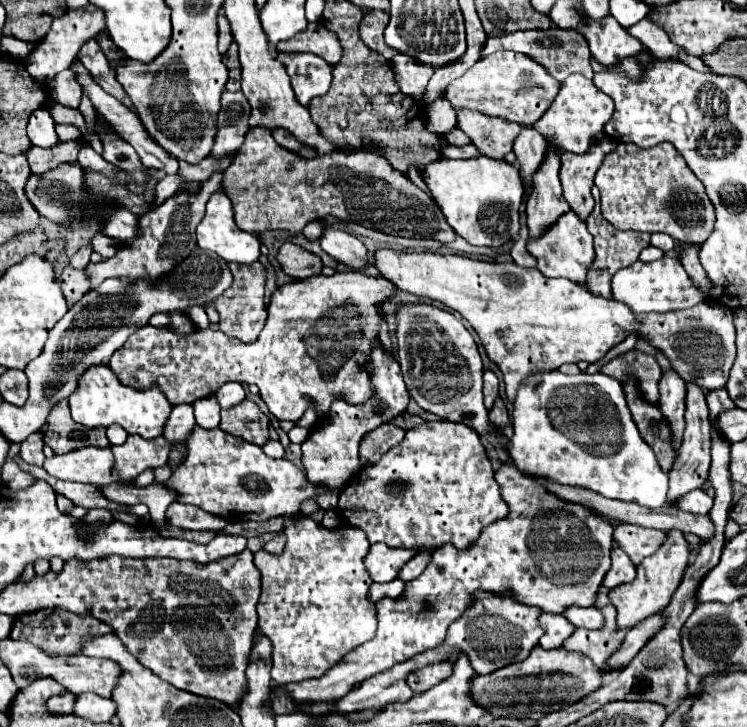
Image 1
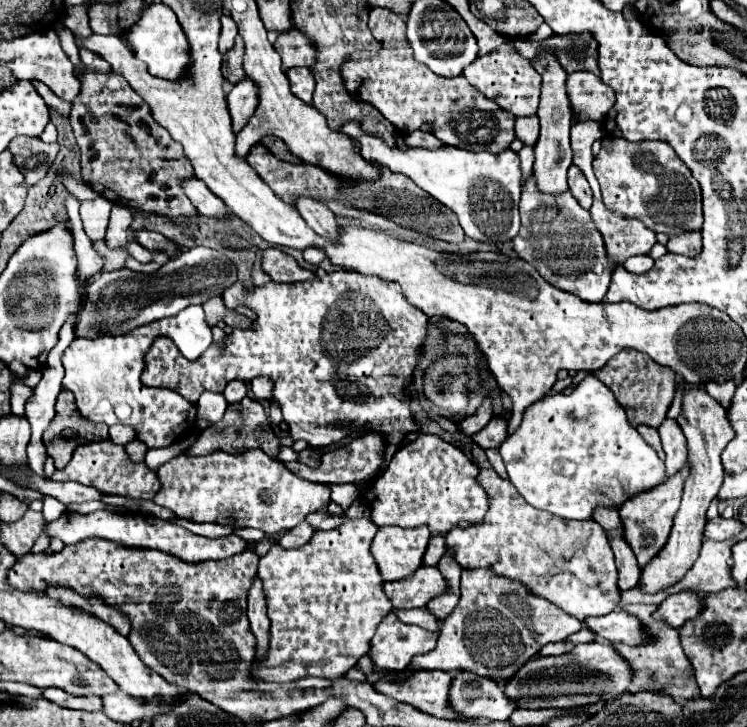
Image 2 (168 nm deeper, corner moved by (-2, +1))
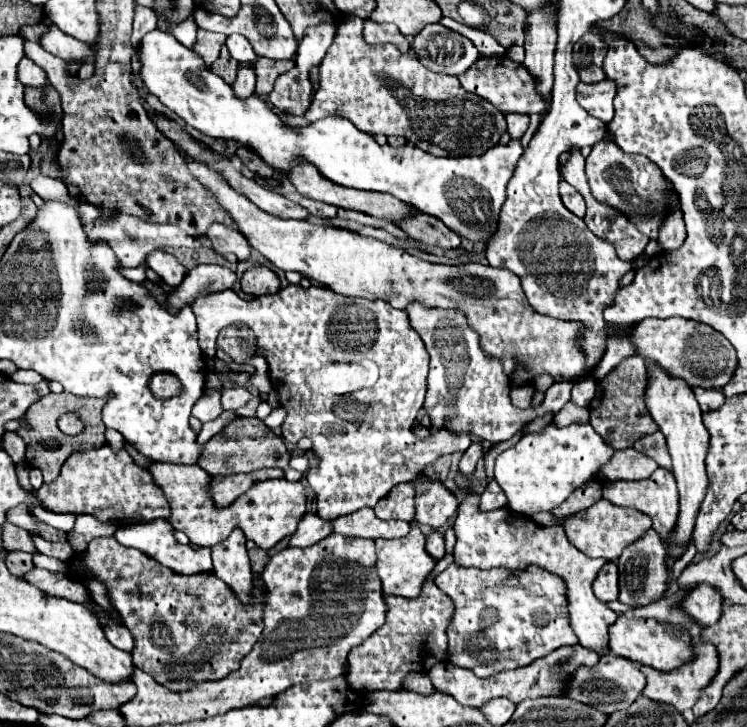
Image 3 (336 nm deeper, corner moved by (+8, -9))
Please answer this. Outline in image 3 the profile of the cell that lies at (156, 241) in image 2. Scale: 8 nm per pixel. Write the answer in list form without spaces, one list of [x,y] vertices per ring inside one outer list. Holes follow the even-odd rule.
[[[155,251],[153,255],[149,255],[147,265],[169,285],[169,287],[179,287],[183,277],[187,275],[187,269],[169,253],[161,253]]]

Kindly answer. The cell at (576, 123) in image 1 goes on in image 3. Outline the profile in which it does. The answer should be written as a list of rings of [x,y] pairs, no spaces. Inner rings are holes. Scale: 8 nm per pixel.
[[[611,79],[587,85],[577,85],[577,101],[579,105],[593,117],[609,123],[613,119],[613,97],[617,93],[617,83]]]

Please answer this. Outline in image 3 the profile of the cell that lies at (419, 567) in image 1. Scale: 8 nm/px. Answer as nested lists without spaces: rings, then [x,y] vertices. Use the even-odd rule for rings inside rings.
[[[431,531],[427,535],[427,551],[435,559],[441,559],[445,555],[445,537],[441,531]]]

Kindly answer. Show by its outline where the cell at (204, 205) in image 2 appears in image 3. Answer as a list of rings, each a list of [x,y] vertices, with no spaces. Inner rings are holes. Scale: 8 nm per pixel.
[[[213,223],[213,227],[209,227],[207,231],[207,239],[211,241],[215,251],[233,253],[237,261],[247,261],[251,257],[251,247],[237,229],[229,229],[229,227],[221,227],[221,223]]]

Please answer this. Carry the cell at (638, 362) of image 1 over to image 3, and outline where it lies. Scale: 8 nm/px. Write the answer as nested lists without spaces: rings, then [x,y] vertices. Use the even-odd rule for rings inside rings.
[[[635,355],[625,359],[615,367],[603,381],[597,383],[597,395],[591,401],[591,427],[601,435],[601,439],[615,451],[633,447],[633,443],[645,435],[659,431],[645,407],[645,359]]]

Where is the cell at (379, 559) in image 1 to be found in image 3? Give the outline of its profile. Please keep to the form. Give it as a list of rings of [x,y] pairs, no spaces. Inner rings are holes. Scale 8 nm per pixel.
[[[417,525],[411,527],[407,537],[401,539],[375,539],[377,545],[377,573],[383,583],[383,591],[387,595],[401,595],[401,597],[417,597],[421,593],[421,587],[425,579],[435,569],[435,559],[425,551],[425,535]]]

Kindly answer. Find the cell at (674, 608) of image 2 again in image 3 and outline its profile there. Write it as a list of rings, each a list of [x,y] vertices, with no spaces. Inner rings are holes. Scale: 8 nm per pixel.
[[[701,583],[685,597],[685,601],[681,605],[695,621],[699,621],[703,627],[707,627],[707,625],[715,625],[719,621],[721,607],[723,607],[723,595],[719,593],[717,587]]]

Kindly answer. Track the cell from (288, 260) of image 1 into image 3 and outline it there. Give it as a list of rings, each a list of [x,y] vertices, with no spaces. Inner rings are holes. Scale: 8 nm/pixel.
[[[255,265],[251,269],[245,271],[245,275],[241,277],[241,289],[247,295],[259,297],[259,295],[271,295],[279,291],[279,279],[277,275],[261,265]]]

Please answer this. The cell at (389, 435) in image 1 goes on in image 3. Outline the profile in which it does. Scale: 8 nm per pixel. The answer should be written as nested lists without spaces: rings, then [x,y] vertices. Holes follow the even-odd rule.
[[[261,469],[255,473],[247,473],[247,475],[227,475],[227,477],[215,475],[209,485],[209,495],[215,507],[223,509],[223,507],[229,507],[233,499],[241,497],[253,483],[267,481],[271,477],[283,477],[283,473],[277,469]]]

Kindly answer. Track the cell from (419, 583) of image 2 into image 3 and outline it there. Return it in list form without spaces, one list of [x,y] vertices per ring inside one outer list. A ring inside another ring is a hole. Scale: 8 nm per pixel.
[[[447,553],[435,567],[433,575],[427,579],[423,593],[417,599],[405,599],[397,595],[385,595],[389,605],[387,619],[381,629],[367,637],[361,645],[353,647],[349,653],[349,683],[357,691],[401,691],[403,679],[409,673],[427,673],[433,665],[447,659],[447,625],[453,617],[453,601],[435,587],[433,579],[449,563],[453,563],[453,553]]]

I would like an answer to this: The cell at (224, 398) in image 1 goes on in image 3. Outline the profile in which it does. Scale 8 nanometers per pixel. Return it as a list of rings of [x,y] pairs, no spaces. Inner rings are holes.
[[[227,387],[227,389],[223,391],[221,403],[223,403],[223,409],[235,411],[235,409],[243,407],[243,405],[245,405],[251,397],[255,397],[255,395],[257,395],[257,393],[249,391],[247,387]]]

